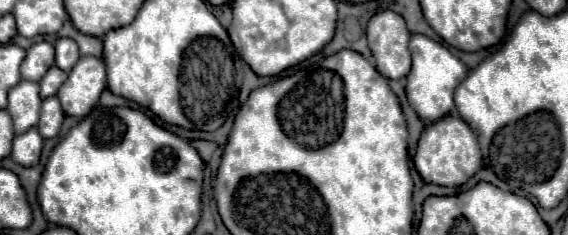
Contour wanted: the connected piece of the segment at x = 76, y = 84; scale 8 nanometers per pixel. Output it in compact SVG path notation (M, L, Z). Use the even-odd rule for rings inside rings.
M82 56L70 70L68 80L58 90L58 100L68 116L84 118L106 88L104 62L94 56Z

